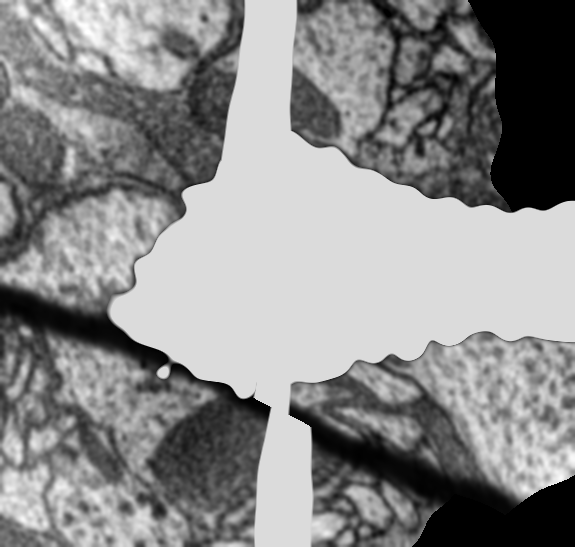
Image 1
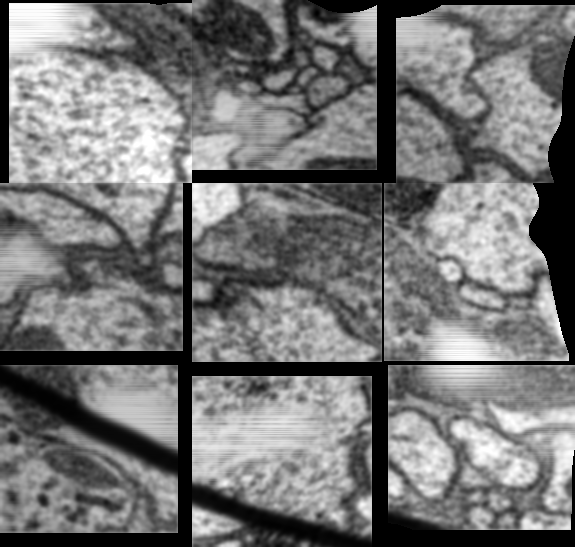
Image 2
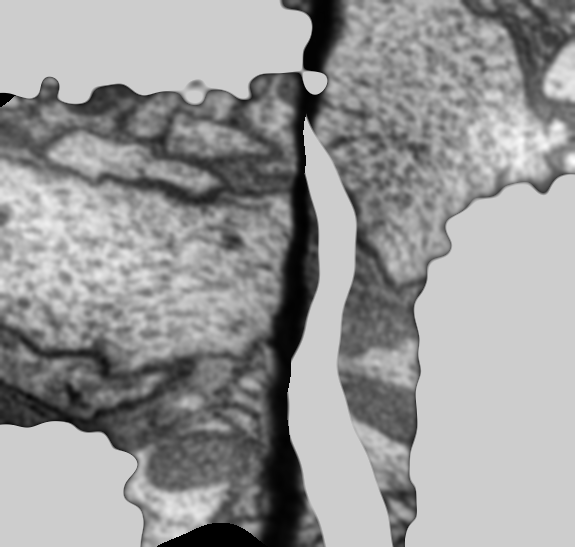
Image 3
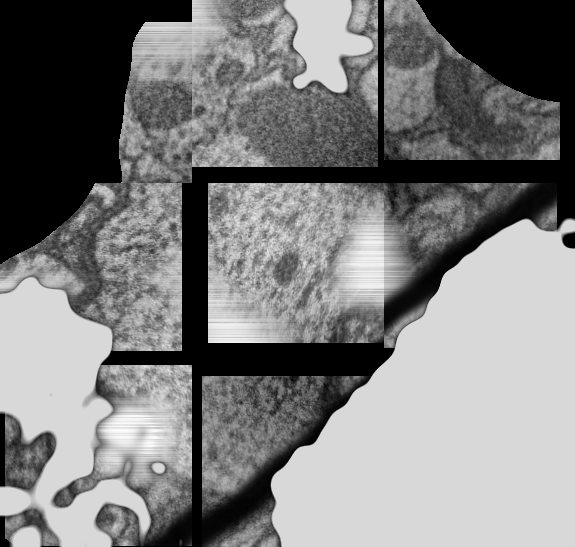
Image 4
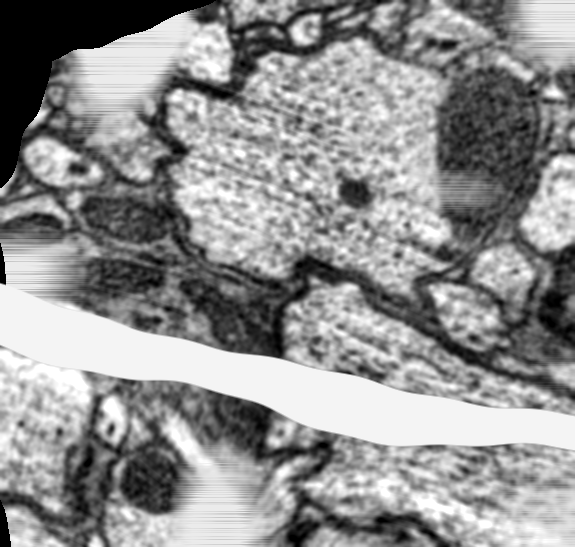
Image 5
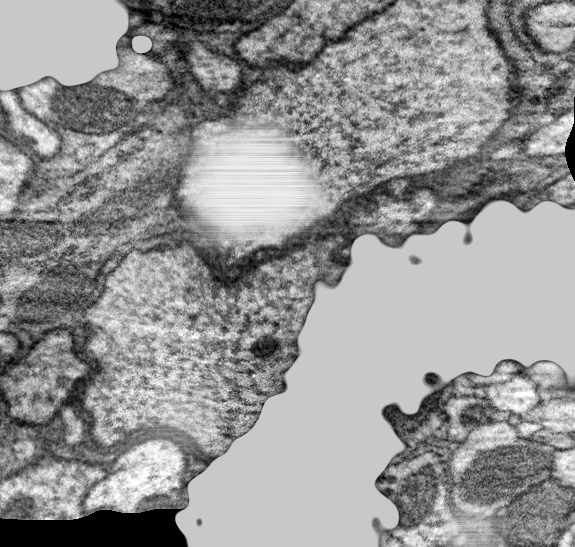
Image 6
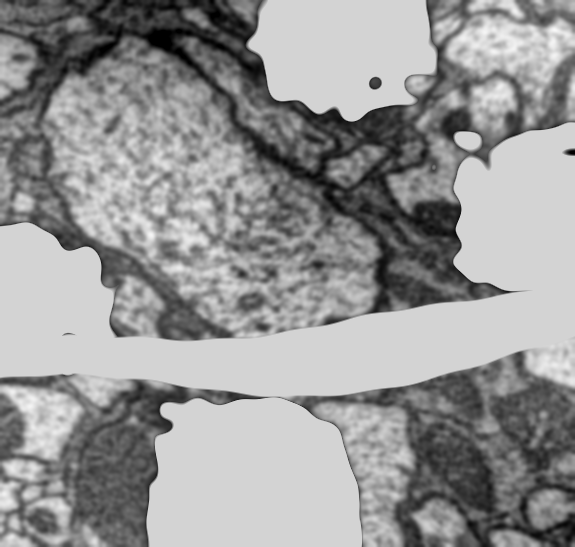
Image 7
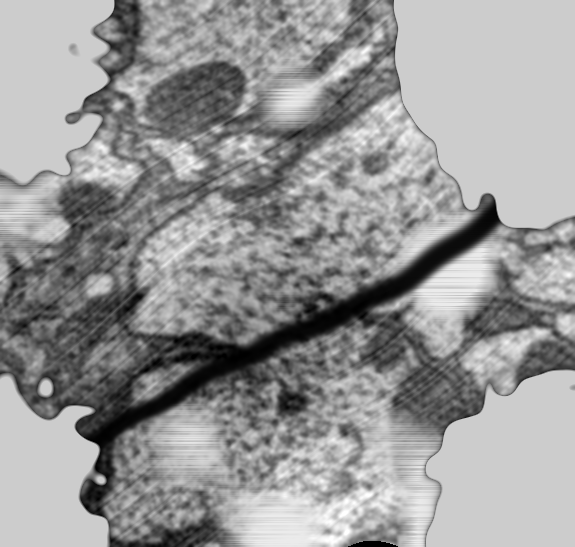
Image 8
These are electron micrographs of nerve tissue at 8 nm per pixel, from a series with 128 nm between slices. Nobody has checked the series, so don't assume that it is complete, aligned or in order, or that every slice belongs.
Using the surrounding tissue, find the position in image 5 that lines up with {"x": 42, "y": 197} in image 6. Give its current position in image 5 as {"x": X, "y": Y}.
{"x": 98, "y": 309}

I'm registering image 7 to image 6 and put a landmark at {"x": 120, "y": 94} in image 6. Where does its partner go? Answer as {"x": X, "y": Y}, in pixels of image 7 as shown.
{"x": 409, "y": 199}

